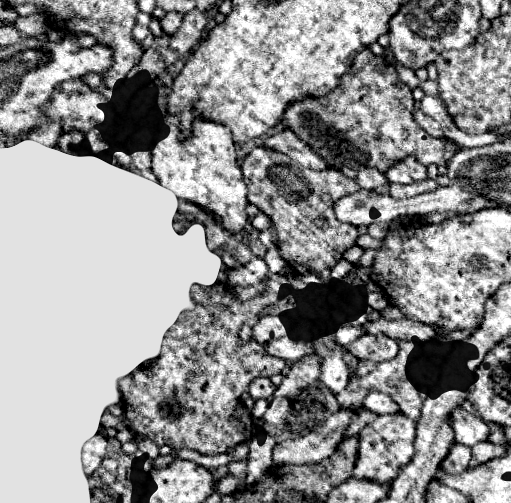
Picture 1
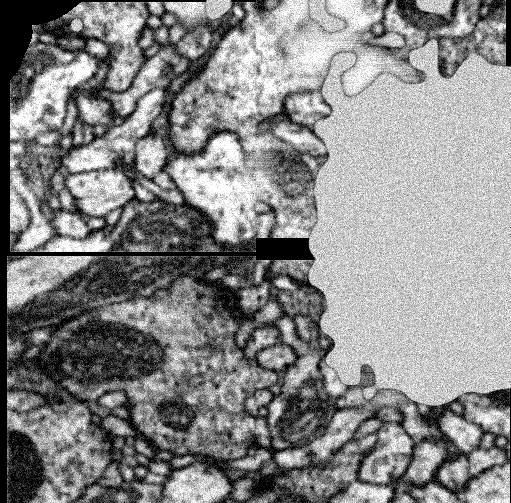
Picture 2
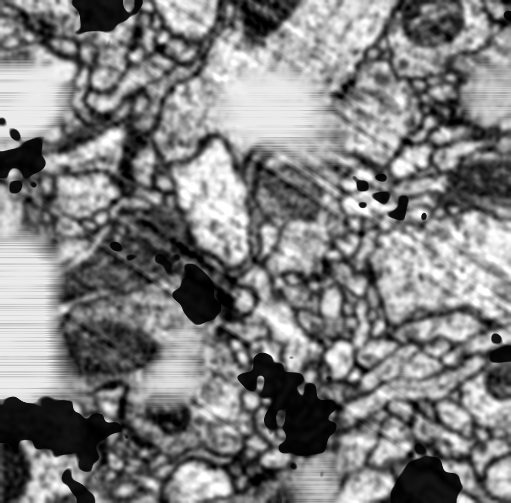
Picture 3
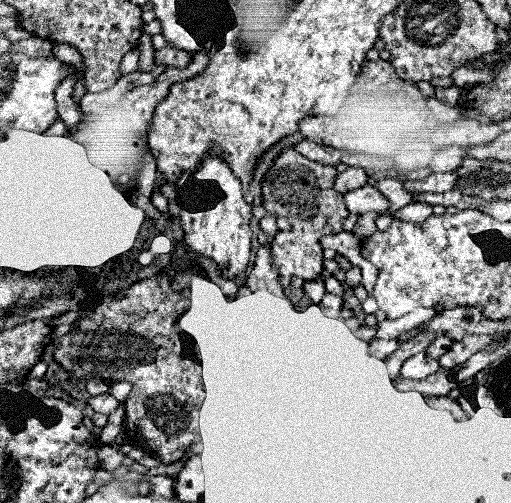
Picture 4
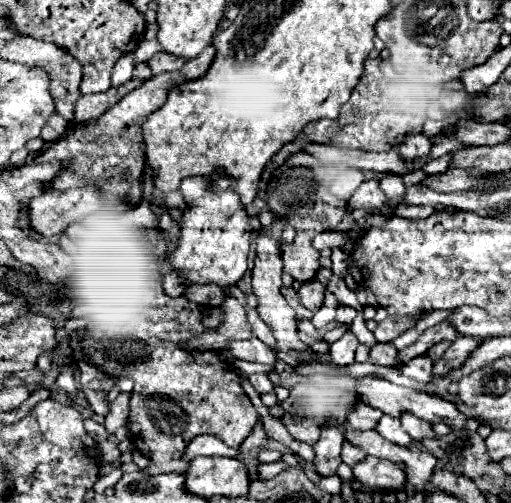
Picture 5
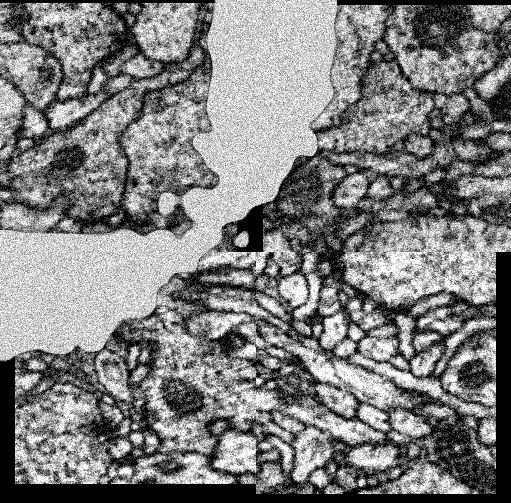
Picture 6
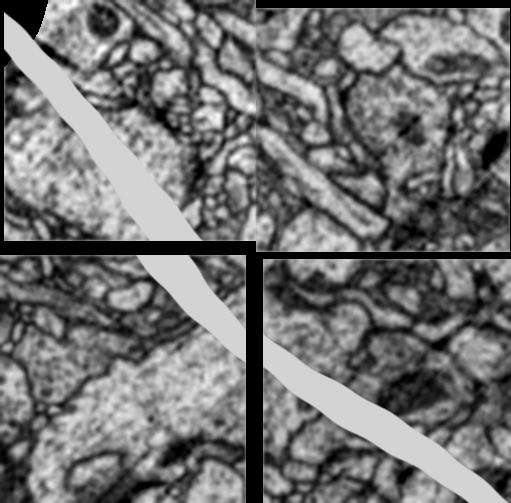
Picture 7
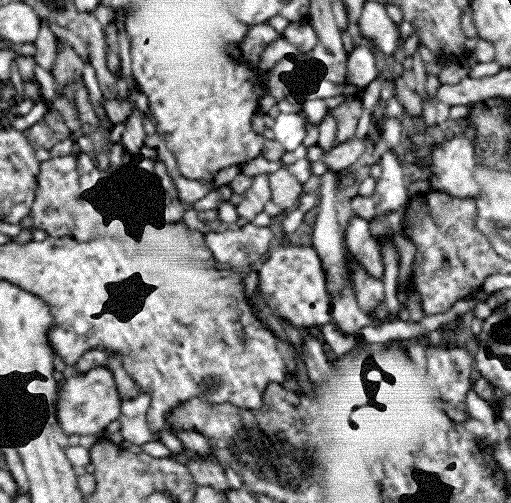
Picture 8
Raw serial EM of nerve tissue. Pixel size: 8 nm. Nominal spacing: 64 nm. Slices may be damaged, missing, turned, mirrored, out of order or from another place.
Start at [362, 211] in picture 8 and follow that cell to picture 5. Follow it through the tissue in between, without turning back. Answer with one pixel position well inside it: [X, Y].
[261, 383]

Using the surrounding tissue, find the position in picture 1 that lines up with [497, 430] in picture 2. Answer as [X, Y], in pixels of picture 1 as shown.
[499, 422]

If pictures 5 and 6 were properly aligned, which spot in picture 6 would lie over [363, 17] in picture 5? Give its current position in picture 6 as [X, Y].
[370, 21]

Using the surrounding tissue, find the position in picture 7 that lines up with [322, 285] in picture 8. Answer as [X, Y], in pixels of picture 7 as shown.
[338, 224]

